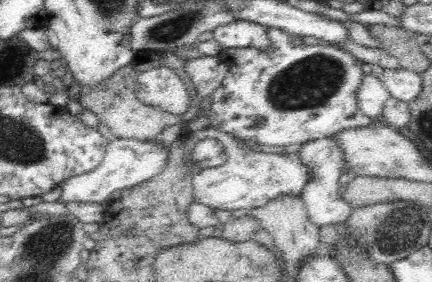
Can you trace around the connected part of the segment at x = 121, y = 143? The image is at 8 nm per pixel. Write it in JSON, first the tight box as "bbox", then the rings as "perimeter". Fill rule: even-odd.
{"bbox":[57,138,169,205],"perimeter":[[[113,138],[108,144],[104,159],[97,168],[85,174],[72,176],[60,184],[62,192],[57,202],[65,204],[75,201],[107,205],[113,201],[111,194],[115,190],[131,188],[157,176],[165,168],[167,158],[169,158],[167,143]]]}

